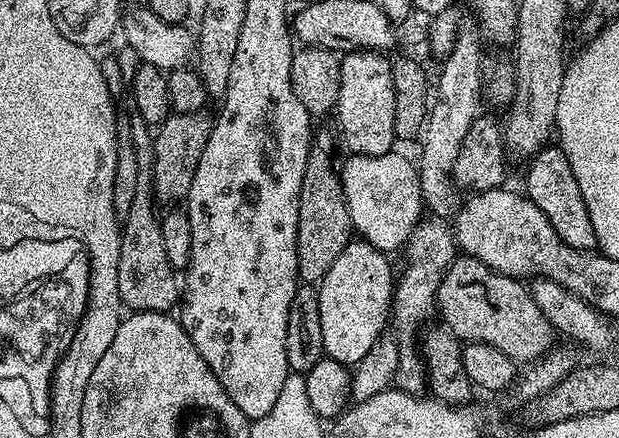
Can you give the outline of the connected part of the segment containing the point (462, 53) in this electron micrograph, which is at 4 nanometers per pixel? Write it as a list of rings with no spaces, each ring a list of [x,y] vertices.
[[[473,25],[462,33],[458,49],[455,49],[452,55],[445,56],[442,63],[444,64],[438,74],[438,86],[436,82],[436,97],[426,115],[426,124],[420,135],[420,143],[422,142],[420,153],[424,155],[425,161],[417,163],[417,167],[425,209],[429,213],[431,210],[438,218],[449,219],[460,202],[457,194],[459,191],[455,189],[450,179],[456,164],[456,156],[464,144],[464,136],[468,136],[468,128],[472,128],[472,124],[480,117],[478,106],[480,108],[483,103],[482,81],[478,67],[478,43],[475,41]]]

